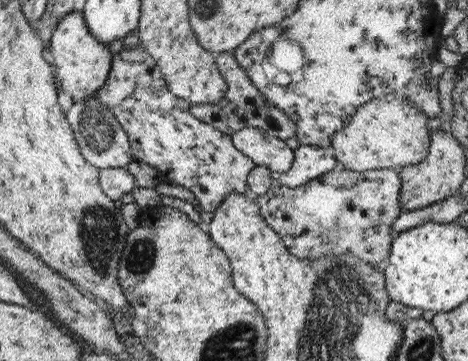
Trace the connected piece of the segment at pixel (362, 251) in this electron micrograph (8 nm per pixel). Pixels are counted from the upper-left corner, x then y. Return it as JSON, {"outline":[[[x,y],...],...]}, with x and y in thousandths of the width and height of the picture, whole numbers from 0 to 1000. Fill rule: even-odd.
{"outline":[[[718,460],[645,515],[577,518],[564,537],[543,551],[553,598],[571,615],[571,626],[583,643],[596,651],[609,693],[637,720],[665,723],[692,712],[720,712],[744,695],[754,712],[778,723],[797,745],[816,751],[829,731],[835,668],[844,654],[835,643],[835,618],[859,587],[850,551],[855,504],[850,471],[844,468],[754,476]]]}

